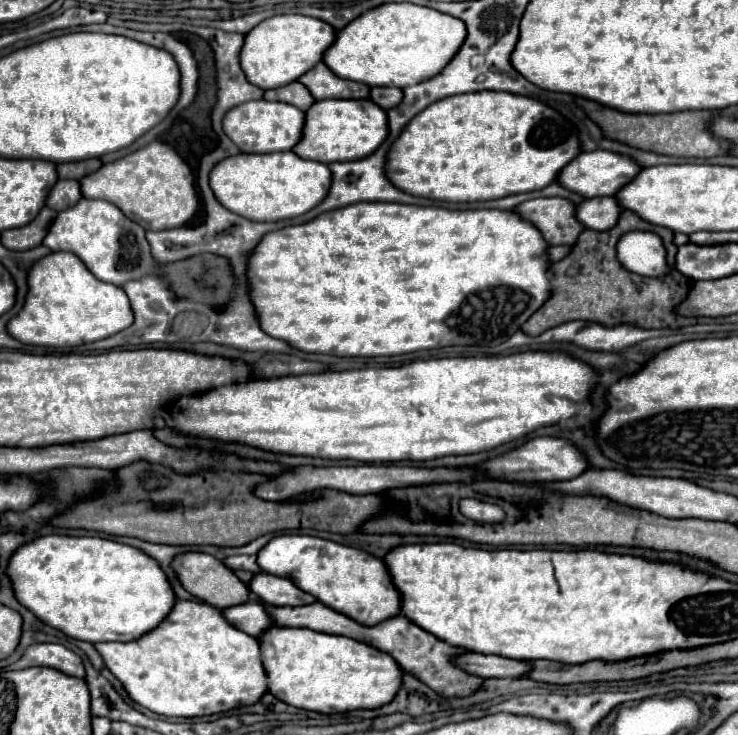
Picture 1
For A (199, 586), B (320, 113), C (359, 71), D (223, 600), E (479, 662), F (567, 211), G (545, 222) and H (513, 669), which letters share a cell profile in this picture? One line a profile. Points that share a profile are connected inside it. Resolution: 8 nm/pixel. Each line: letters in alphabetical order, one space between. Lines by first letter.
A D
B
C
E H
F G

